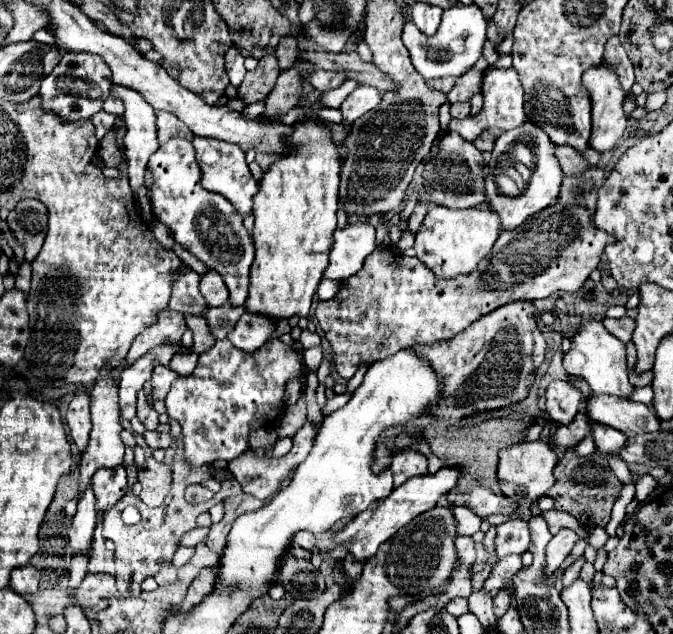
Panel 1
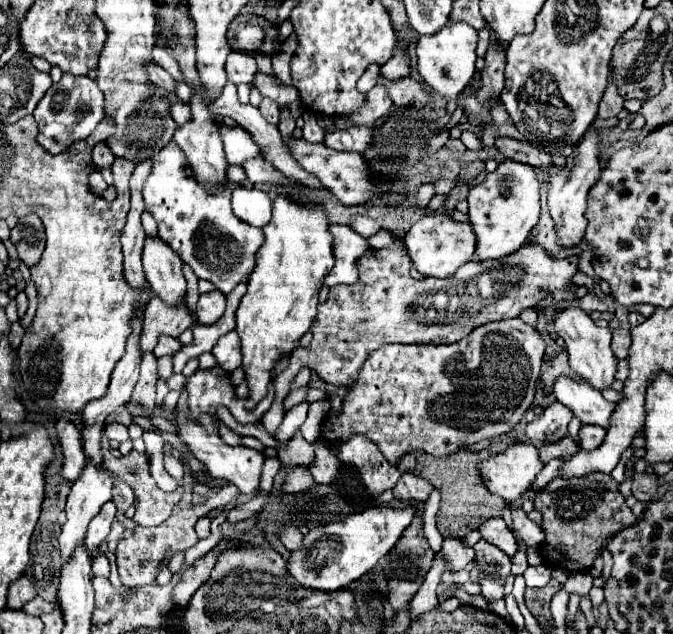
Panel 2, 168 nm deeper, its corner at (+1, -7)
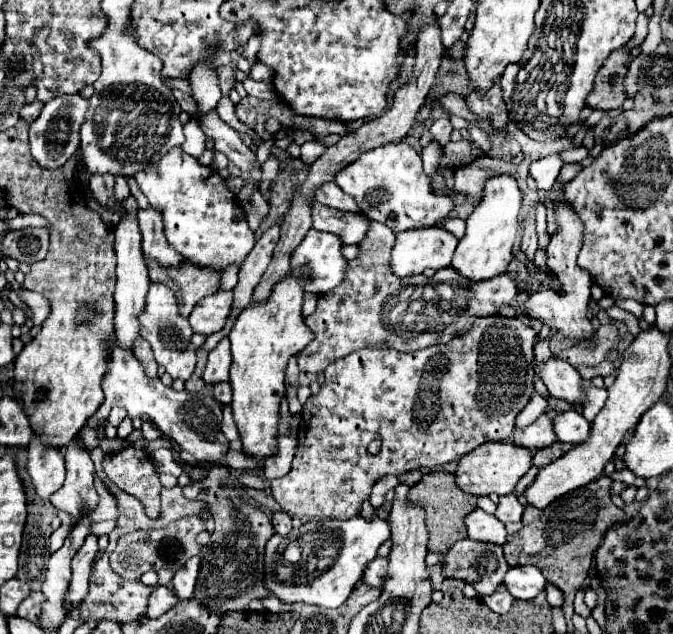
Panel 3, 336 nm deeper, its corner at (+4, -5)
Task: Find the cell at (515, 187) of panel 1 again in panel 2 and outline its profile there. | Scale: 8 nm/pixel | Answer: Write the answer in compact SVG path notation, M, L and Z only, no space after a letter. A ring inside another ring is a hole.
M503 159L485 181L469 191L469 221L477 235L477 259L501 259L517 251L537 225L541 215L541 183L535 167L513 159Z

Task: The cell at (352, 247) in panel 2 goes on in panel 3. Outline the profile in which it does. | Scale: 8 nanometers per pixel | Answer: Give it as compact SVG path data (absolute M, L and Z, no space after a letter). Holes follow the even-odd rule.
M310 229L306 233L302 243L296 247L296 251L290 257L292 271L294 271L294 275L300 277L302 289L322 295L328 289L334 289L336 285L340 285L340 281L342 281L342 277L346 273L346 259L342 257L340 247L342 247L340 239L336 235L332 235L332 233L316 231L316 229Z

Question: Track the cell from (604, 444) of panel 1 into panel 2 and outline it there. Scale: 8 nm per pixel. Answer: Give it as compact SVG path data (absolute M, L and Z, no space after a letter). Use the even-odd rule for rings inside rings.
M583 425L581 427L581 431L579 431L579 441L581 441L581 447L583 449L597 449L601 443L603 443L603 439L605 439L605 429L603 427L595 427L595 425Z

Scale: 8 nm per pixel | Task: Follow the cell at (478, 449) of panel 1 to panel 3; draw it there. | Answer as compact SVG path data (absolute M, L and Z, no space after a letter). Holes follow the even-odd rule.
M428 473L418 485L408 491L408 501L418 503L426 511L426 529L428 529L428 551L446 553L456 541L466 537L464 517L476 509L476 497L458 489L454 475L450 473Z

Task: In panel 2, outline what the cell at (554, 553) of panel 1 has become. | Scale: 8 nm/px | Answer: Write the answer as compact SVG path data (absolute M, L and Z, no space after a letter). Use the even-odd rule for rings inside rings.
M541 563L537 567L527 567L523 577L525 577L527 587L545 587L551 577L551 567L547 567L545 563Z

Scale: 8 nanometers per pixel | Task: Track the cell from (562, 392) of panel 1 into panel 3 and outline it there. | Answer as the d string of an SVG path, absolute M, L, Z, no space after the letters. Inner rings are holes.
M548 413L540 415L538 421L534 421L532 425L524 427L522 433L514 429L512 433L512 441L520 447L526 447L530 451L536 451L536 449L542 449L542 447L548 447L556 441L556 435L554 435L554 429L552 429L552 421L548 417Z

